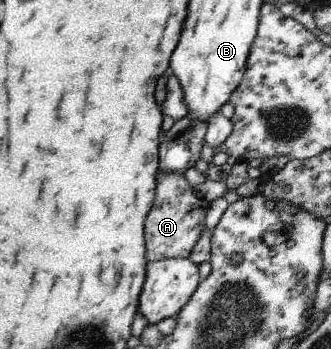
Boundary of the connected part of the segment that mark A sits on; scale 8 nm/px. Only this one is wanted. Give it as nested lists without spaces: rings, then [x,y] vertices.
[[[162,174],[156,178],[154,204],[146,216],[144,238],[146,258],[150,262],[169,258],[189,258],[200,234],[206,226],[206,212],[210,202],[196,197],[194,186],[186,180],[185,174]]]

